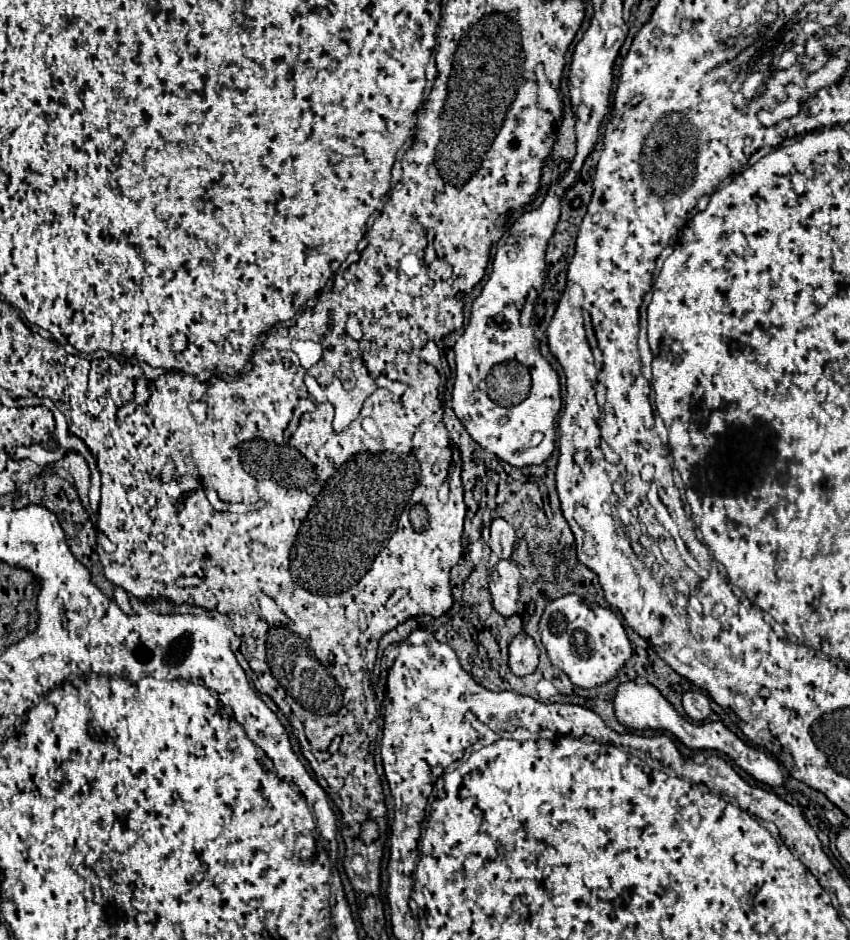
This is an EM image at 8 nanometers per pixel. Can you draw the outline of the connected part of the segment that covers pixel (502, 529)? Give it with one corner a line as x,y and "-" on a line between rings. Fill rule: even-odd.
494,519
490,527
490,543
488,547
498,555
498,559
510,559
516,543
516,533
512,525
504,519

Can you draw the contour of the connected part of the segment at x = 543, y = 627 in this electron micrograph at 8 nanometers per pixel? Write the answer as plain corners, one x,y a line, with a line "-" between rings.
574,593
546,605
540,619
540,635
552,665
562,669
576,687
596,687
610,681
632,655
630,641
618,615

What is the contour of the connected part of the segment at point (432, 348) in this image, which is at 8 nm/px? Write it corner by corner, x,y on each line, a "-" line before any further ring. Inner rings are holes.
432,339
426,341
426,345
420,351
420,357
430,365
440,365
440,349
436,347
436,343

